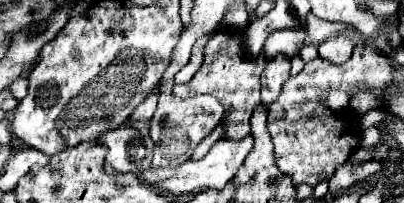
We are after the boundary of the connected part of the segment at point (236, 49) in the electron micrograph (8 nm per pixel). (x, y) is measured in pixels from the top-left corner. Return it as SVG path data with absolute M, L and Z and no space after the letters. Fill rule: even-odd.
M220 28L210 34L204 46L204 62L200 70L188 84L174 86L172 92L178 98L192 98L196 94L216 96L224 106L224 120L218 126L222 126L224 138L228 140L240 140L242 136L250 134L250 118L260 104L260 74L268 62L264 52L260 52L256 58L250 58L240 30L242 28Z

